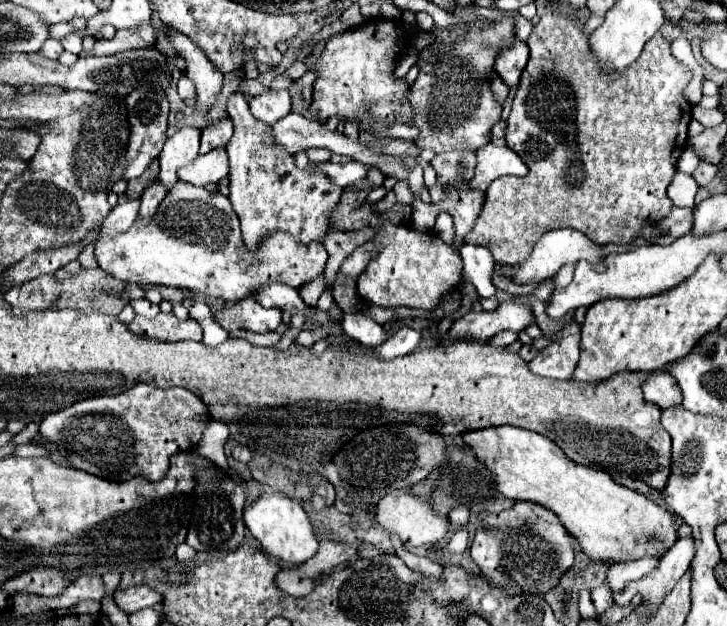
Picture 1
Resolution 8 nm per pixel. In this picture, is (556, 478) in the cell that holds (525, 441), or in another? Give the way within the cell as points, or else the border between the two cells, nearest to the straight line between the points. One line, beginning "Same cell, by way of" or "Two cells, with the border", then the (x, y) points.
Same cell, by way of (546, 456)

